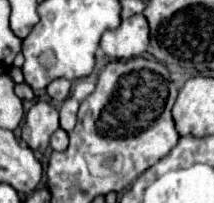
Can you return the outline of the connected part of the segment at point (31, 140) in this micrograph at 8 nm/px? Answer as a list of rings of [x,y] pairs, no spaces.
[[[36,102],[26,114],[26,120],[22,126],[22,140],[34,152],[46,152],[50,144],[50,136],[58,128],[60,128],[58,110],[48,102]]]

